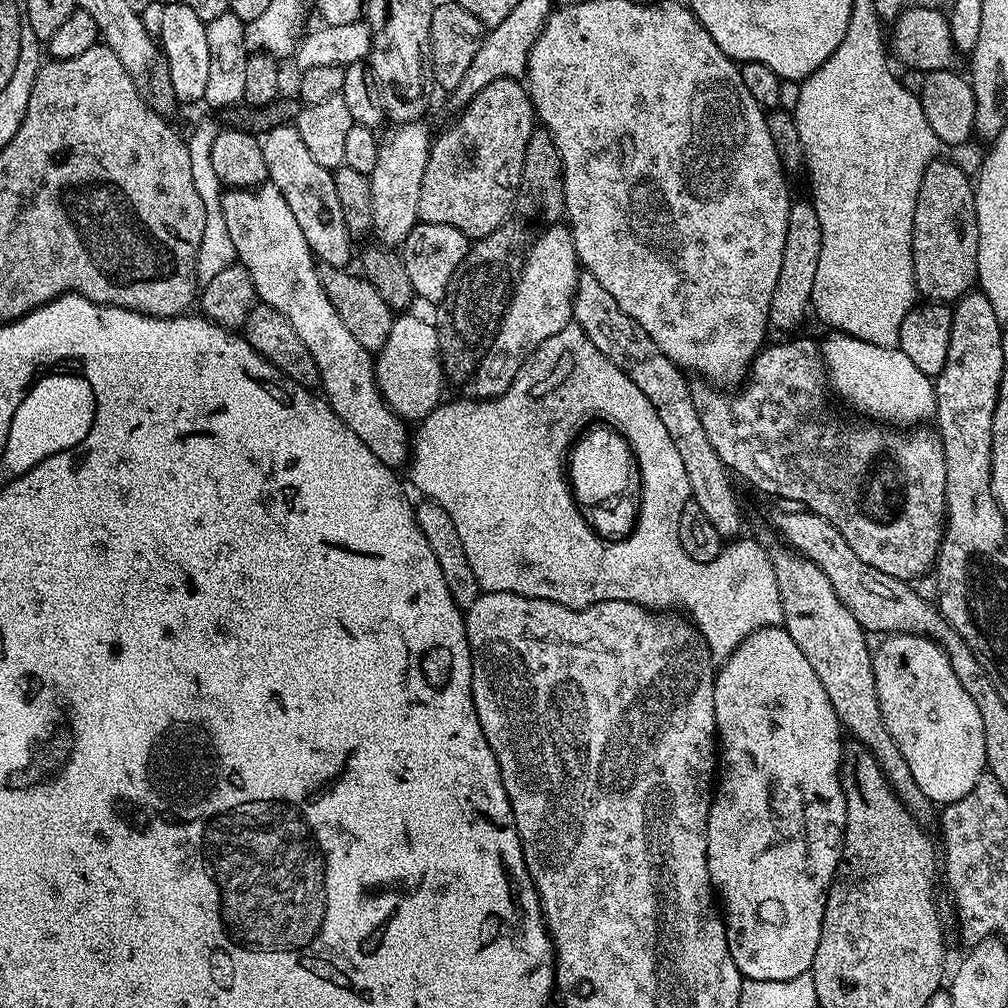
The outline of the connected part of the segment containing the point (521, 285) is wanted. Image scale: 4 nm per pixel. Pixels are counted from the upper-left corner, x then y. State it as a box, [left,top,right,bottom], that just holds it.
[475,222,582,400]

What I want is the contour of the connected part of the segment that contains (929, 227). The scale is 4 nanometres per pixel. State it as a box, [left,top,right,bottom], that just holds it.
[912,158,978,302]

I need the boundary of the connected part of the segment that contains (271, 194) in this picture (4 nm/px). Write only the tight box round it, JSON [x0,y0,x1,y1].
[220,182,410,470]

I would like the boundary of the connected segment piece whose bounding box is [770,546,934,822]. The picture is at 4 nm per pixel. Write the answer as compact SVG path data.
M787 546L779 547L773 547L770 555L774 578L778 578L778 594L782 594L783 628L790 634L790 638L794 638L794 646L798 646L802 654L806 654L806 662L814 666L814 674L818 674L822 690L826 690L826 698L830 698L830 706L834 706L834 714L840 719L841 729L847 735L849 732L852 735L849 737L855 743L874 754L896 796L917 820L927 821L927 816L934 811L934 805L926 798L926 794L922 794L918 782L914 782L910 766L906 766L906 758L902 750L898 750L898 742L894 742L882 718L872 669L874 652L871 647L868 649L869 637L858 618L854 618L854 614L850 614L850 610L842 606L826 574L822 574L822 570L814 566L814 562L810 562L799 552L793 552Z

